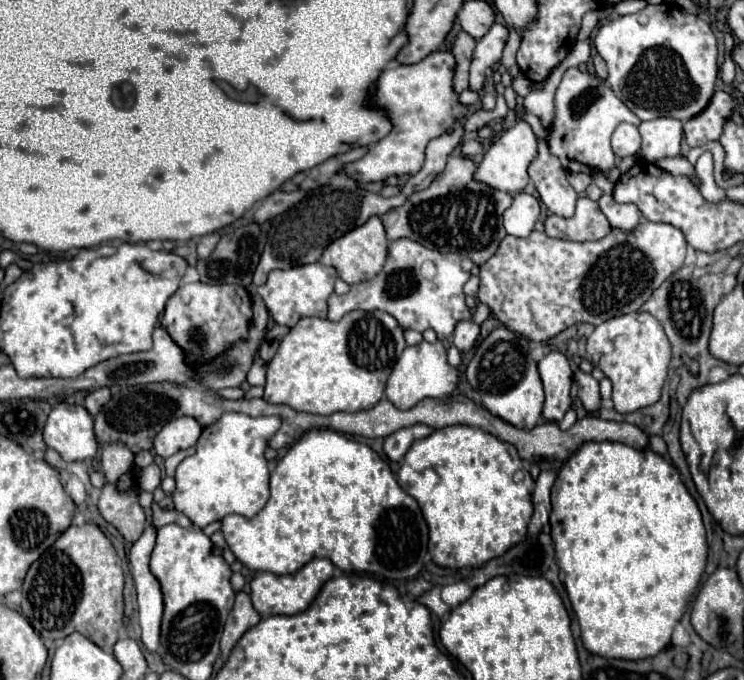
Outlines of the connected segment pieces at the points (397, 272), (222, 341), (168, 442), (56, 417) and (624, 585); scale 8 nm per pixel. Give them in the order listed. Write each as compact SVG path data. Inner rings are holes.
M396 239L388 247L388 259L384 263L384 269L376 279L368 283L352 285L346 295L332 293L328 299L328 319L340 321L348 311L362 309L362 311L386 311L404 329L414 331L426 331L434 329L438 339L444 341L454 333L456 323L472 319L470 309L464 303L464 283L470 279L470 273L462 269L462 257L456 253L440 253L426 249L424 245L412 241L412 239ZM424 261L432 261L436 265L436 277L424 279L420 273L420 267Z
M182 285L166 303L162 325L170 337L184 349L188 363L206 363L228 349L238 339L248 337L252 319L252 299L242 287L236 285Z
M178 417L162 427L154 439L154 451L160 457L170 457L180 449L194 447L202 435L202 427L192 417Z
M60 403L48 415L44 441L56 449L64 461L84 461L96 457L98 441L94 437L94 419L82 405Z
M604 441L604 443L586 443L560 469L558 479L556 479L556 493L552 491L551 494L551 505L550 535L552 541L554 541L559 578L563 582L566 591L568 591L572 609L578 617L584 647L590 653L600 655L600 657L614 657L614 659L628 659L628 661L638 661L638 659L648 659L648 657L658 655L666 645L670 645L670 635L672 635L674 625L680 621L680 617L686 611L686 605L691 603L691 599L694 598L708 556L706 531L704 531L704 524L702 517L700 517L700 509L698 509L696 501L690 497L690 493L686 491L684 483L680 481L678 471L664 457L654 453L652 449L638 451L630 445L608 443L608 441Z

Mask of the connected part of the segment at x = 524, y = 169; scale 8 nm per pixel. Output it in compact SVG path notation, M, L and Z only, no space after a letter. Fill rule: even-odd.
M518 121L512 129L508 129L484 155L482 163L478 163L476 167L476 179L482 183L488 183L490 187L496 187L500 191L508 191L508 193L520 193L528 181L528 167L530 163L536 159L536 151L538 151L538 139L532 133L532 127L526 121Z

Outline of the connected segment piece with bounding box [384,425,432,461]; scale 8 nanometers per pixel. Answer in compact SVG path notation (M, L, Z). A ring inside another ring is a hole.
M414 425L414 427L400 429L400 431L386 437L384 453L388 455L390 461L400 461L406 455L406 451L410 449L412 441L422 439L422 437L426 437L430 433L432 433L432 429L428 425Z

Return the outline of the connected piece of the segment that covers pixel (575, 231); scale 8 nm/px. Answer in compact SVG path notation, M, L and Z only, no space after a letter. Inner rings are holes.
M588 197L578 199L574 217L564 219L558 215L548 215L544 225L548 237L568 241L594 241L606 237L612 231L612 225L600 211L598 203Z

